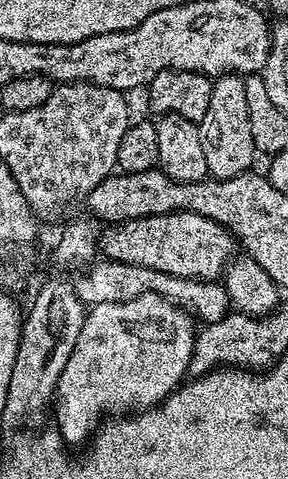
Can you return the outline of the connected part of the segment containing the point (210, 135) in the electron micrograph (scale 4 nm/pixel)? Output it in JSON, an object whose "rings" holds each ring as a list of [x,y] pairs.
{"rings":[[[234,73],[220,75],[213,83],[211,104],[207,116],[199,123],[203,140],[203,156],[207,156],[207,168],[214,179],[234,178],[246,173],[255,159],[251,140],[251,123],[247,117],[247,88],[244,77]]]}

